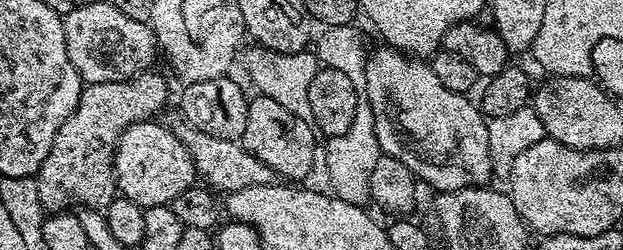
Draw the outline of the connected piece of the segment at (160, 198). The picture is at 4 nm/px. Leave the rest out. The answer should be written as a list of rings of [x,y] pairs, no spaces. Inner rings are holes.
[[[157,122],[132,123],[117,138],[117,147],[113,151],[113,172],[118,192],[143,208],[172,204],[173,199],[194,186],[198,178],[191,153],[187,153],[172,129]]]

